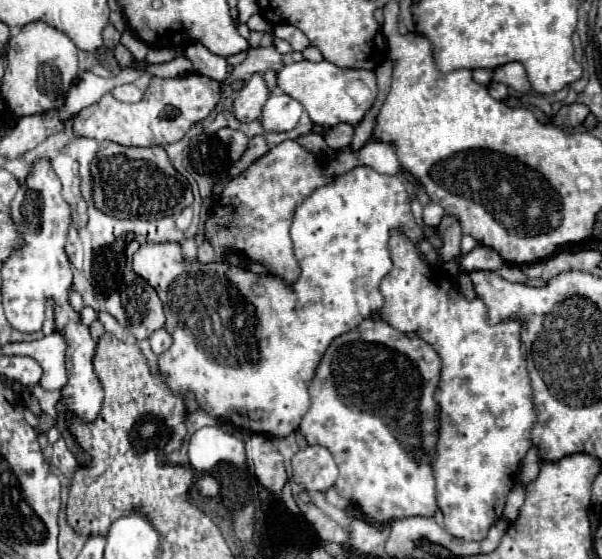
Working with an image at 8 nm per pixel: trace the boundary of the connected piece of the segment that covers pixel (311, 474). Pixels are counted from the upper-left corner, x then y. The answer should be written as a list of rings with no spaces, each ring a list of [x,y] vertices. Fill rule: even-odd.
[[[309,445],[295,453],[293,479],[307,491],[327,491],[337,481],[337,465],[333,455],[323,445]]]

